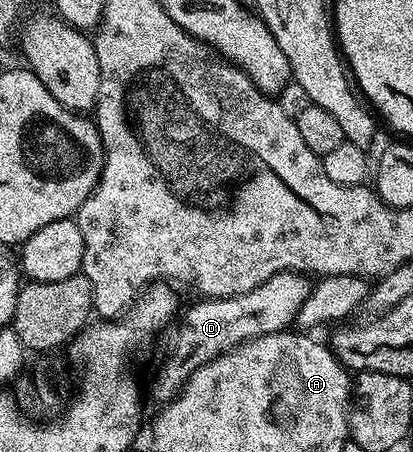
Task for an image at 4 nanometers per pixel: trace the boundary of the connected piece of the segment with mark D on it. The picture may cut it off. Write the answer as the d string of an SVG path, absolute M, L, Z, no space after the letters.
M282 272L273 274L269 282L263 282L249 294L237 294L220 300L200 299L200 304L193 305L188 312L186 309L178 317L177 323L166 329L167 353L163 356L163 365L151 388L152 398L159 400L158 402L173 400L182 392L191 375L201 370L201 366L213 362L213 358L253 338L288 331L295 324L295 315L299 313L301 306L305 306L305 298L309 298L312 287L312 281L304 273Z

